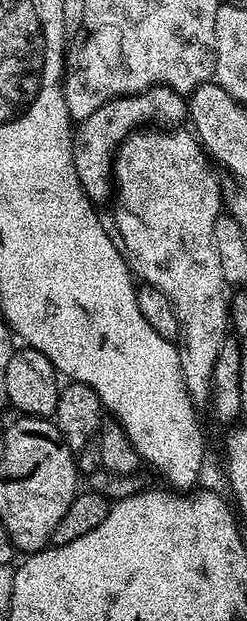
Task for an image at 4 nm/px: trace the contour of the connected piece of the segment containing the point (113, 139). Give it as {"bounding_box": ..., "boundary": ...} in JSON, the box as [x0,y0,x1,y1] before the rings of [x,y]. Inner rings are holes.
{"bounding_box":[72,86,188,204],"boundary":[[[151,86],[141,94],[127,94],[121,98],[110,100],[86,116],[75,127],[72,135],[72,151],[74,152],[74,172],[78,172],[80,187],[86,192],[86,196],[94,203],[101,204],[113,197],[114,183],[112,180],[112,160],[116,156],[116,150],[124,143],[124,139],[137,130],[155,123],[160,128],[176,128],[180,121],[188,118],[188,103],[185,95],[174,92],[169,86]]]}

